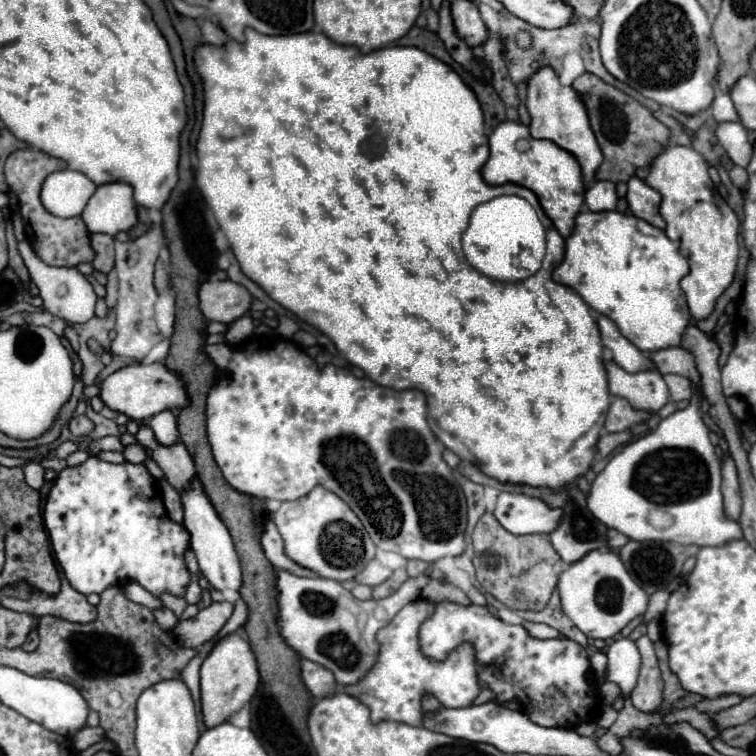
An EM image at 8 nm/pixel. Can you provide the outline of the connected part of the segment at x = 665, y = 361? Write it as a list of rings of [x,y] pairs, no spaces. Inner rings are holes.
[[[673,346],[673,348],[649,352],[647,356],[661,374],[681,374],[681,376],[687,376],[689,380],[693,380],[695,384],[699,384],[699,372],[687,350]]]

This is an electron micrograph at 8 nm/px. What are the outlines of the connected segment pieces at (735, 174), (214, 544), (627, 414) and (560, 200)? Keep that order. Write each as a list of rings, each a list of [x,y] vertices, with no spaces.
[[[733,166],[733,168],[729,170],[729,178],[731,178],[731,182],[733,182],[737,188],[743,188],[743,186],[747,184],[747,170],[741,168],[741,166]]]
[[[195,476],[189,480],[189,488],[185,488],[181,492],[181,504],[183,504],[183,512],[185,512],[185,528],[191,534],[191,550],[197,556],[199,562],[199,570],[201,574],[211,582],[211,586],[215,586],[217,590],[239,590],[241,588],[241,568],[239,568],[239,558],[235,554],[229,530],[225,528],[225,524],[221,522],[221,518],[217,516],[211,500],[207,498],[201,480]]]
[[[615,398],[609,406],[607,412],[607,420],[605,420],[605,430],[607,432],[621,432],[621,430],[629,430],[631,426],[647,420],[649,414],[647,412],[635,412],[627,400],[623,398]]]
[[[501,122],[489,136],[489,160],[485,162],[485,166],[481,168],[481,174],[483,174],[483,180],[491,186],[501,186],[501,184],[517,184],[517,186],[523,186],[523,188],[529,188],[531,192],[535,192],[535,196],[539,198],[539,204],[541,208],[545,210],[545,214],[551,218],[551,222],[555,224],[557,232],[567,238],[573,230],[573,220],[577,216],[577,212],[581,210],[583,206],[583,200],[585,200],[585,184],[583,184],[583,176],[581,176],[581,168],[577,164],[577,160],[565,152],[563,148],[551,144],[549,140],[533,140],[527,126],[519,124],[519,122]]]

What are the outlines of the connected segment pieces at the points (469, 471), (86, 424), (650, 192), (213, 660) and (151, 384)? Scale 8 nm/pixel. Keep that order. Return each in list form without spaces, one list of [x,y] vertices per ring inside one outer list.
[[[461,462],[457,466],[457,470],[461,474],[465,474],[469,480],[477,482],[477,484],[483,484],[483,486],[495,486],[499,490],[505,490],[505,492],[521,492],[521,494],[527,494],[527,496],[535,496],[539,500],[543,500],[547,506],[551,508],[563,508],[563,516],[559,520],[559,526],[549,534],[549,542],[553,544],[555,552],[561,556],[563,562],[567,564],[573,564],[575,560],[583,558],[587,552],[595,550],[595,548],[607,548],[605,544],[605,532],[607,532],[607,526],[605,524],[599,524],[599,520],[595,520],[595,534],[593,534],[593,516],[591,512],[587,514],[587,504],[585,504],[585,494],[579,490],[577,484],[571,484],[559,492],[553,492],[551,488],[533,488],[533,486],[521,486],[521,484],[505,484],[505,482],[499,482],[495,478],[489,478],[485,476],[475,464],[471,462]]]
[[[73,416],[69,422],[69,430],[73,436],[87,436],[93,430],[93,422],[87,416]]]
[[[633,176],[629,182],[627,182],[629,190],[627,190],[627,204],[631,208],[631,212],[657,226],[657,228],[665,228],[665,222],[659,214],[659,202],[661,202],[661,194],[657,190],[653,190],[651,186],[647,186],[641,178]]]
[[[231,632],[221,638],[201,666],[201,706],[203,720],[207,728],[213,728],[225,722],[231,714],[235,714],[241,706],[245,706],[259,686],[259,672],[255,656],[249,648],[247,638],[241,632]]]
[[[163,364],[125,366],[125,368],[109,374],[101,382],[99,388],[101,388],[99,396],[105,406],[109,406],[111,410],[125,414],[137,422],[153,416],[155,412],[161,412],[167,408],[175,410],[175,408],[183,408],[183,404],[187,404],[187,392],[183,392],[183,380],[179,380],[179,376],[169,372]]]

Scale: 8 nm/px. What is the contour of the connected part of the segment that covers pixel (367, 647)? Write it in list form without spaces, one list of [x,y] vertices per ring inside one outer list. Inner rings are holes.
[[[277,570],[275,588],[279,608],[279,634],[301,658],[327,668],[335,676],[337,684],[357,684],[377,664],[377,654],[381,648],[375,636],[377,630],[385,628],[405,604],[421,598],[421,590],[427,586],[427,582],[429,576],[421,574],[409,578],[397,592],[393,592],[385,600],[361,602],[335,580],[303,578],[287,570]],[[379,610],[385,610],[385,620],[379,620]]]

